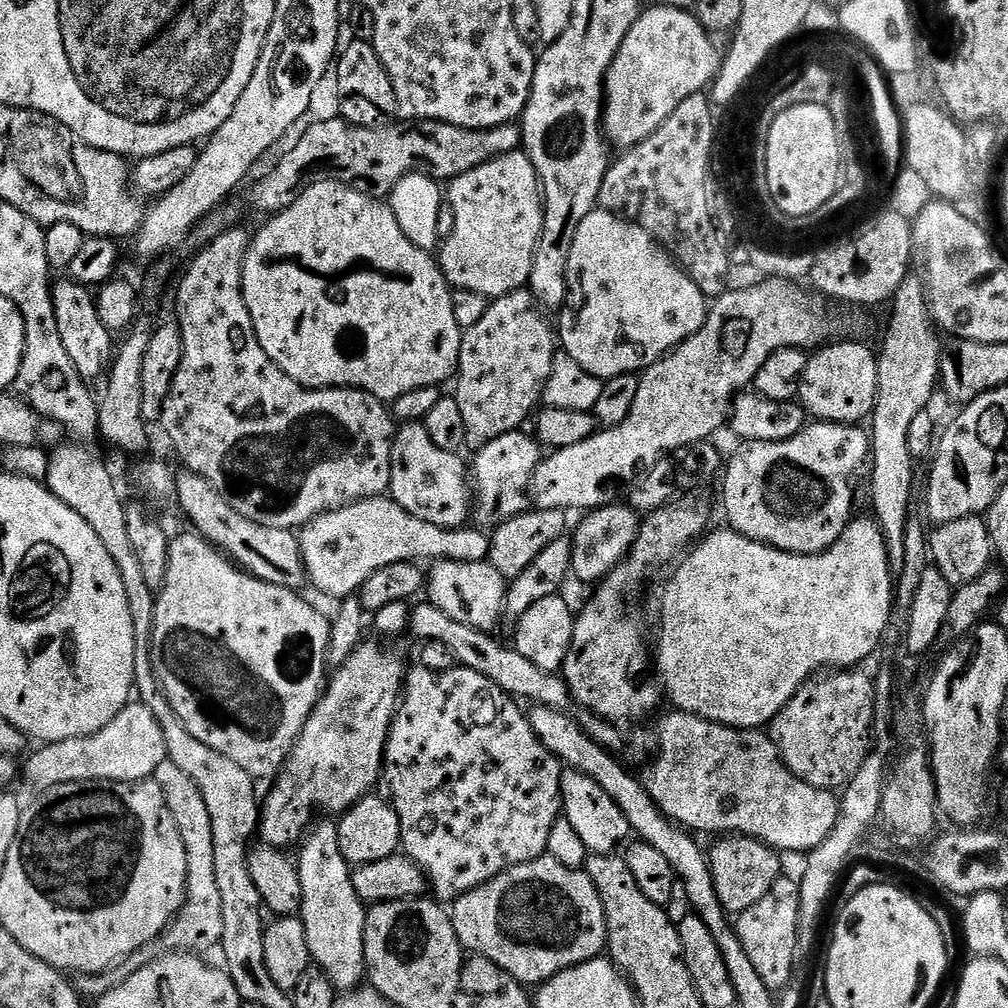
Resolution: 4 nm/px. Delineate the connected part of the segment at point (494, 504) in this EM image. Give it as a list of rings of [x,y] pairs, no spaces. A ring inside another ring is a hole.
[[[527,431],[507,432],[502,438],[494,438],[494,442],[486,442],[475,453],[476,461],[470,464],[470,487],[474,493],[474,520],[481,529],[494,530],[505,524],[512,516],[529,511],[532,500],[532,479],[542,459],[542,445],[535,435]]]

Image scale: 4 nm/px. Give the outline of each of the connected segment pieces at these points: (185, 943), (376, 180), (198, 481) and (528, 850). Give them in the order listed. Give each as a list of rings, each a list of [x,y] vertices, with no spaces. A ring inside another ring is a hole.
[[[164,760],[162,766],[158,766],[154,779],[162,786],[168,809],[172,811],[178,834],[182,834],[182,842],[186,846],[184,905],[158,939],[146,942],[146,946],[134,950],[134,954],[122,957],[119,964],[114,964],[111,968],[101,972],[82,972],[75,977],[77,992],[92,1002],[110,994],[110,990],[122,986],[126,978],[134,978],[134,974],[138,974],[142,966],[150,966],[150,962],[158,958],[169,956],[172,952],[200,954],[203,953],[203,948],[215,949],[222,938],[222,894],[218,890],[218,877],[214,874],[214,838],[210,830],[210,814],[206,811],[206,802],[202,802],[198,786],[194,786],[191,778],[178,770],[174,762]]]
[[[343,118],[320,120],[312,124],[296,140],[296,145],[257,182],[252,188],[252,204],[260,212],[275,214],[294,206],[298,198],[318,182],[333,180],[350,186],[375,200],[391,197],[394,186],[402,178],[421,172],[437,182],[451,182],[455,176],[466,174],[499,156],[517,151],[522,144],[522,132],[515,123],[493,128],[463,128],[441,120],[418,120],[415,122],[393,122],[379,128],[363,128]]]
[[[184,470],[176,477],[176,499],[182,511],[188,515],[193,529],[205,540],[216,545],[229,560],[235,562],[243,571],[251,572],[260,580],[270,582],[274,586],[282,586],[293,590],[303,589],[308,580],[308,571],[302,558],[299,535],[290,528],[271,528],[258,526],[258,522],[250,522],[250,518],[242,518],[230,502],[206,478]]]
[[[451,667],[445,672],[435,672],[432,668],[416,668],[413,672],[411,669],[407,673],[402,699],[388,731],[382,769],[382,784],[383,787],[388,787],[387,799],[400,819],[400,846],[403,855],[408,856],[419,868],[424,869],[431,895],[440,902],[445,902],[444,900],[454,902],[462,893],[485,884],[490,878],[502,874],[508,868],[545,855],[550,842],[550,826],[554,826],[554,822],[561,819],[564,807],[560,785],[562,765],[556,759],[556,755],[546,746],[542,746],[542,742],[534,734],[525,709],[513,697],[506,695],[494,682],[490,682],[490,678],[469,668]]]

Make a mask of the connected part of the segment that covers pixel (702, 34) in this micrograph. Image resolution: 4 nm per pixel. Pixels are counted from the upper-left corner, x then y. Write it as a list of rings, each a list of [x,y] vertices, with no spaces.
[[[657,3],[653,8],[645,7],[640,16],[630,26],[614,62],[604,76],[604,110],[602,127],[605,137],[620,150],[627,150],[641,144],[690,94],[704,92],[716,79],[722,63],[721,49],[716,49],[713,37],[697,22],[691,11],[683,8],[667,8]]]

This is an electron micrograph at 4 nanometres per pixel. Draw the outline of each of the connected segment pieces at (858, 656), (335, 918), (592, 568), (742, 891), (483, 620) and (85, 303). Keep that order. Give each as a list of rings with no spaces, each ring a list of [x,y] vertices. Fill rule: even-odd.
[[[853,519],[849,523],[848,529],[838,538],[838,542],[826,549],[825,552],[818,553],[817,556],[796,556],[793,552],[783,552],[770,547],[769,544],[759,544],[731,530],[709,531],[675,565],[676,573],[665,582],[664,588],[660,588],[656,592],[656,608],[660,611],[660,629],[656,632],[656,644],[654,640],[654,668],[667,699],[668,696],[672,699],[671,707],[681,712],[693,712],[696,716],[712,720],[715,724],[725,724],[728,728],[760,730],[778,715],[782,706],[786,706],[786,702],[790,702],[790,698],[794,698],[796,691],[817,670],[827,668],[852,670],[863,665],[860,663],[875,650],[876,643],[882,640],[887,633],[894,613],[894,573],[888,564],[886,541],[884,541],[882,530],[876,525],[875,519],[867,519]]]
[[[324,818],[313,823],[299,845],[298,867],[302,882],[302,906],[298,915],[300,921],[306,926],[306,946],[310,946],[313,965],[322,969],[335,988],[341,993],[346,993],[357,987],[366,976],[364,931],[368,913],[364,901],[358,898],[358,894],[354,890],[353,869],[346,862],[346,858],[342,858],[342,846],[338,846],[336,825],[337,821],[332,818]]]
[[[613,502],[604,508],[591,509],[585,516],[588,517],[577,526],[576,533],[571,533],[570,536],[572,542],[571,575],[595,585],[603,581],[612,569],[624,563],[624,557],[634,546],[636,536],[640,532],[642,520],[635,510],[624,502],[621,504]]]
[[[728,834],[717,840],[720,841],[710,848],[710,863],[714,886],[718,890],[718,898],[724,911],[739,914],[750,910],[750,906],[754,906],[758,898],[766,898],[766,890],[770,890],[770,886],[774,886],[774,882],[780,879],[781,857],[777,849],[768,847],[764,841],[756,839],[755,836]]]
[[[442,560],[431,565],[432,576],[430,572],[430,579],[426,584],[426,592],[429,592],[430,602],[434,606],[438,606],[438,610],[442,610],[446,614],[450,614],[450,618],[454,618],[454,622],[466,622],[466,626],[474,626],[478,630],[483,632],[495,633],[497,631],[496,627],[499,626],[500,620],[502,621],[502,613],[504,611],[504,594],[506,591],[506,577],[502,574],[498,574],[498,570],[491,562],[485,562],[479,560],[478,562],[458,562],[457,560]]]
[[[71,278],[63,279],[57,279],[52,285],[54,315],[58,317],[58,330],[62,334],[63,344],[66,345],[66,354],[70,354],[70,362],[74,362],[83,380],[92,382],[95,381],[95,376],[103,377],[112,363],[114,336],[106,330],[106,326],[102,326],[102,318],[98,318],[93,293],[85,285],[78,284]]]

